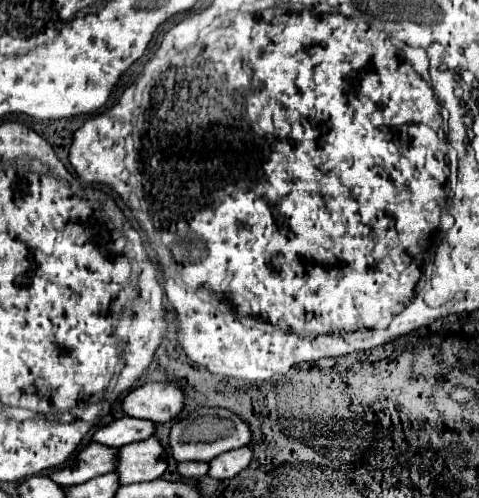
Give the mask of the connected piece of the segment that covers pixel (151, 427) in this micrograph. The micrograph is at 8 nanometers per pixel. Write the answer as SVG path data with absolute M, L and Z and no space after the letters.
M120 417L116 421L112 421L110 425L102 427L100 431L94 433L92 441L96 443L104 443L110 447L122 447L134 441L144 441L148 437L152 437L156 431L156 423L150 419L136 419L136 417Z

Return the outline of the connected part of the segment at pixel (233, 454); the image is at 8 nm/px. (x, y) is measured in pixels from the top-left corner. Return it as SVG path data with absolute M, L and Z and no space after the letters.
M240 447L236 451L228 451L224 455L218 455L216 459L210 461L210 471L208 475L214 479L230 479L244 471L252 463L254 451L252 447Z

